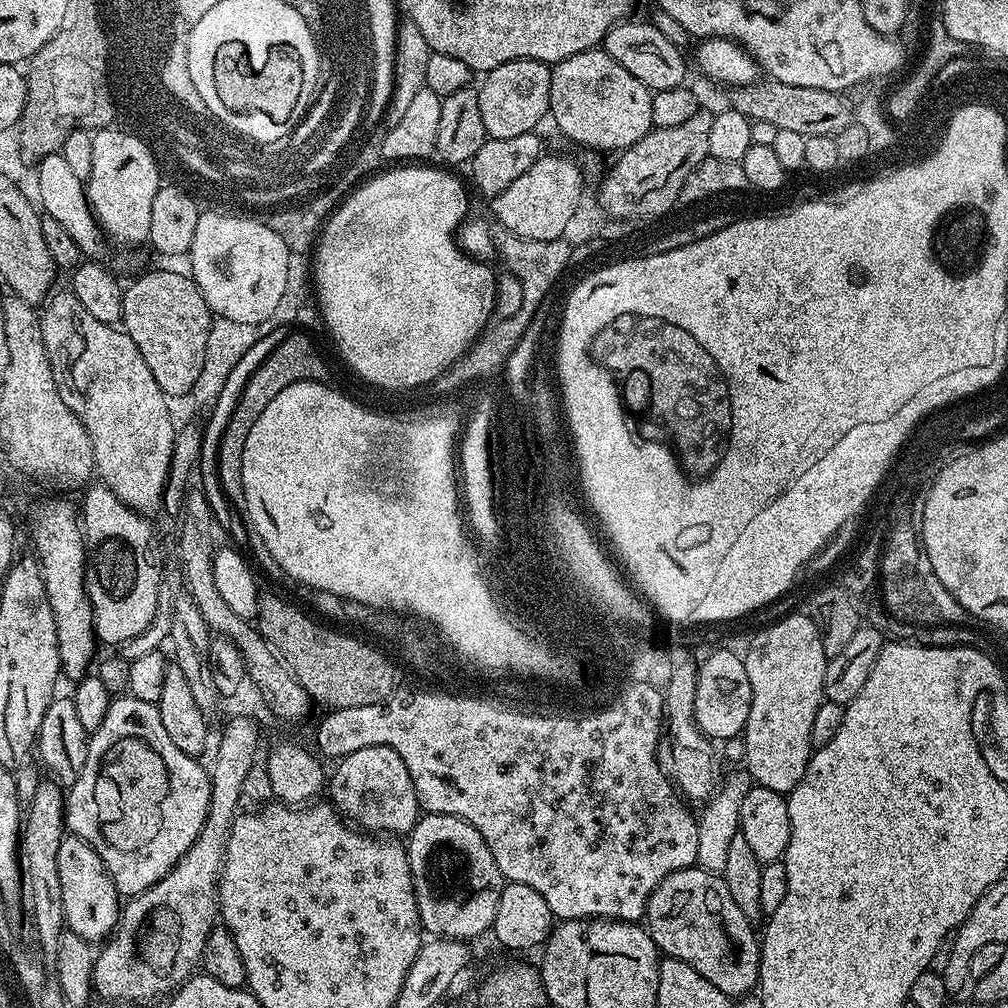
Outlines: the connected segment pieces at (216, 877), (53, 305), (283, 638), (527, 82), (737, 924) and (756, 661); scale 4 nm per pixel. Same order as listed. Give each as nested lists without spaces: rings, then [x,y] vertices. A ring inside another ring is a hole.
[[[236,714],[228,721],[229,724],[224,728],[224,737],[220,741],[215,741],[214,752],[216,748],[216,761],[210,764],[210,775],[212,778],[212,801],[208,807],[208,817],[206,822],[202,826],[202,830],[198,834],[198,838],[190,846],[190,850],[177,862],[173,868],[166,874],[166,878],[162,878],[154,886],[150,886],[142,894],[131,897],[121,907],[120,921],[116,923],[116,927],[112,930],[112,935],[109,939],[103,941],[102,947],[104,948],[95,953],[92,962],[92,987],[97,997],[101,996],[104,1000],[144,1000],[147,996],[156,996],[159,992],[163,994],[171,993],[173,990],[180,987],[189,976],[193,975],[201,967],[201,960],[203,958],[204,951],[206,950],[207,939],[210,938],[213,928],[218,924],[218,885],[220,882],[220,874],[224,867],[224,851],[226,850],[226,842],[228,841],[228,835],[232,829],[232,823],[236,821],[238,813],[241,811],[242,805],[242,782],[246,779],[246,774],[250,773],[253,765],[257,763],[256,751],[260,748],[260,732],[256,729],[256,724],[250,717],[244,716],[245,714]]]
[[[71,290],[58,292],[43,305],[40,312],[42,342],[52,363],[58,394],[62,394],[62,402],[74,410],[82,426],[86,426],[86,434],[90,434],[90,442],[94,446],[95,475],[99,483],[119,500],[132,505],[137,512],[152,514],[165,499],[165,485],[178,433],[178,428],[172,425],[174,412],[172,408],[168,409],[169,397],[165,396],[158,382],[154,382],[154,374],[150,374],[146,358],[138,354],[138,346],[134,346],[127,332],[106,322],[98,322],[98,318],[90,315],[90,310],[78,302]]]
[[[265,595],[254,624],[309,697],[325,704],[325,709],[374,706],[393,699],[396,690],[392,687],[392,668],[388,668],[393,657],[363,644],[359,635],[347,636],[332,628],[320,628],[321,621],[313,619],[282,597]]]
[[[511,60],[498,65],[478,85],[478,107],[488,138],[515,138],[539,129],[540,119],[549,115],[552,69],[540,60]]]
[[[693,866],[683,868],[667,876],[648,899],[646,913],[646,930],[650,938],[665,957],[686,962],[686,966],[694,966],[706,982],[718,986],[722,994],[730,998],[749,995],[757,987],[760,979],[760,940],[754,929],[753,921],[742,914],[726,887],[723,875],[707,872],[704,868]]]
[[[785,614],[779,620],[761,627],[759,631],[753,640],[751,638],[747,641],[747,652],[742,657],[752,691],[750,714],[742,733],[744,760],[748,763],[749,774],[756,779],[753,781],[759,787],[787,794],[794,790],[794,786],[798,786],[802,774],[806,774],[808,760],[814,751],[810,729],[814,727],[814,714],[818,714],[818,706],[826,699],[824,675],[830,658],[822,650],[822,638],[806,614]]]

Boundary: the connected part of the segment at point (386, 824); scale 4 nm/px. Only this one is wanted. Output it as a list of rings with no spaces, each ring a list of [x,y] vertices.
[[[366,746],[339,761],[336,773],[330,776],[331,803],[353,825],[372,834],[407,834],[421,815],[416,787],[406,770],[406,762],[398,758],[390,746]]]

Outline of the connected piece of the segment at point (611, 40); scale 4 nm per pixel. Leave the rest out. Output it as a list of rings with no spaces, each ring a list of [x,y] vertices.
[[[629,18],[615,24],[604,35],[602,51],[610,54],[618,66],[630,70],[630,74],[634,74],[634,78],[638,78],[638,82],[642,82],[642,86],[646,86],[651,93],[681,87],[689,75],[688,64],[684,61],[685,49],[667,39],[651,22],[644,21],[643,24],[636,19]]]

